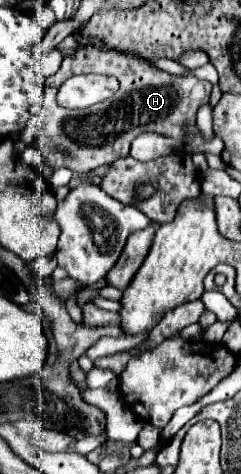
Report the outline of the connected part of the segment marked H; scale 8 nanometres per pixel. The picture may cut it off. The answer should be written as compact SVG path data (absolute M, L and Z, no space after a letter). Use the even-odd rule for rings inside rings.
M80 45L74 57L64 57L60 69L46 79L44 85L44 109L34 115L20 139L28 147L36 147L42 151L44 161L50 169L68 167L74 173L88 173L104 163L112 163L116 159L128 157L130 143L142 131L156 131L160 135L168 135L180 143L186 143L186 127L196 125L196 113L210 99L212 85L208 81L200 81L196 77L176 77L162 69L156 69L144 57L136 57L134 53L118 53L118 49L102 51L92 45ZM78 73L102 73L114 75L120 81L120 89L114 97L96 103L88 109L64 109L64 113L50 113L52 103L56 99L58 87L64 79ZM60 149L70 149L72 157L60 153Z

